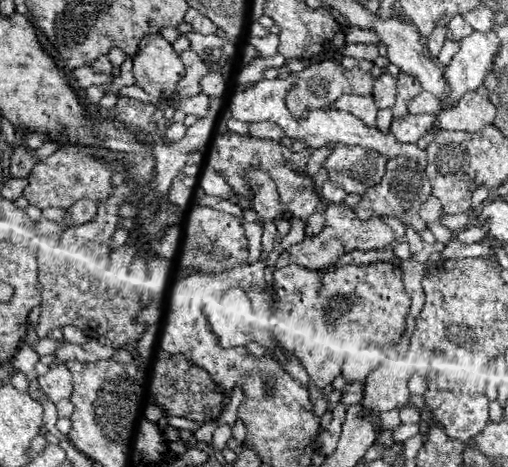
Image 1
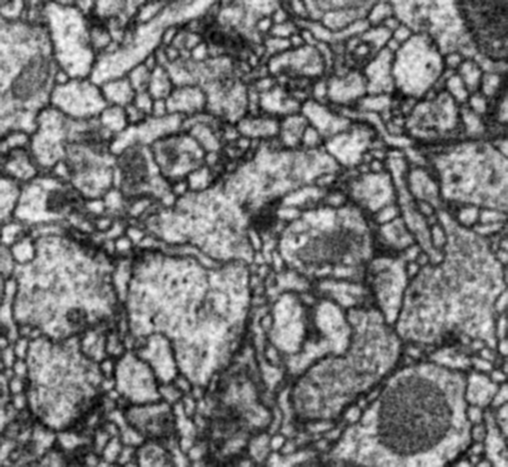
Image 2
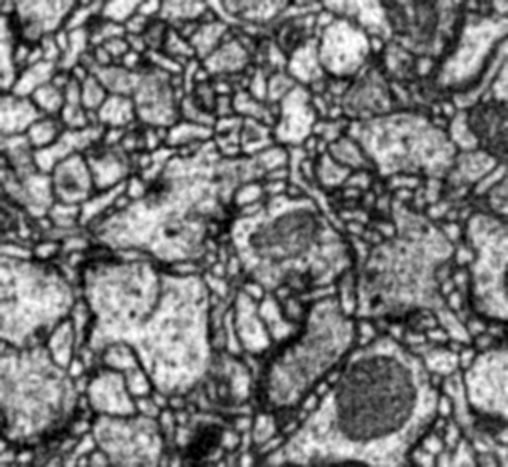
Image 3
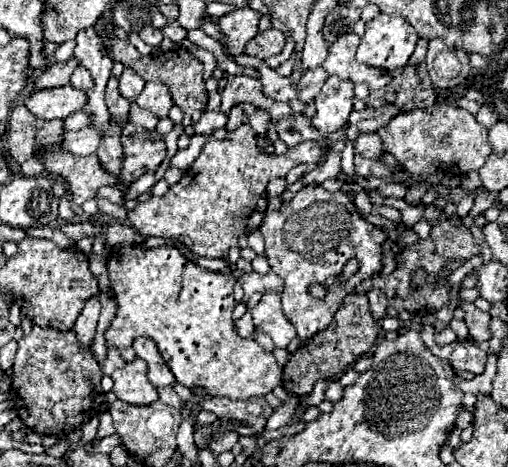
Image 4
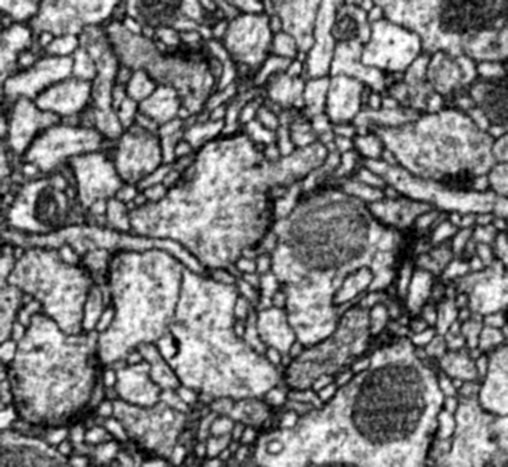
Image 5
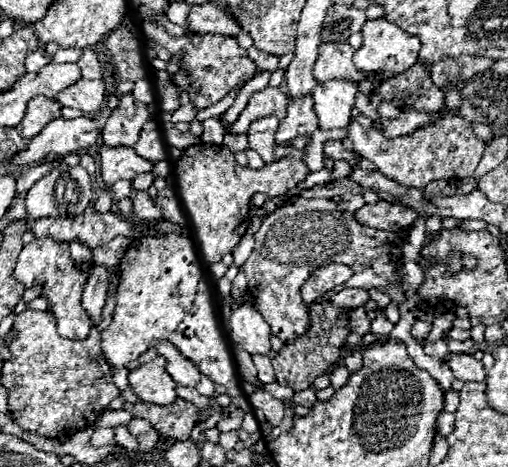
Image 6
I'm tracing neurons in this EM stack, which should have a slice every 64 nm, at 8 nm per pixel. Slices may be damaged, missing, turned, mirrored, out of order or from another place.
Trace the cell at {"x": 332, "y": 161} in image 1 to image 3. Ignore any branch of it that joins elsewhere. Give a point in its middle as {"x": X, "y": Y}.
{"x": 107, "y": 167}

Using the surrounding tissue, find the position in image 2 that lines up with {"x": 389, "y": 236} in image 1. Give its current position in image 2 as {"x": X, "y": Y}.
{"x": 148, "y": 224}

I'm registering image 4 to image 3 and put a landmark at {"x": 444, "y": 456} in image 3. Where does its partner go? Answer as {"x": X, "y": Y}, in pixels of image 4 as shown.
{"x": 469, "y": 458}

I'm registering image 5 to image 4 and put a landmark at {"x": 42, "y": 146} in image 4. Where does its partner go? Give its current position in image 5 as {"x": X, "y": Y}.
{"x": 46, "y": 144}

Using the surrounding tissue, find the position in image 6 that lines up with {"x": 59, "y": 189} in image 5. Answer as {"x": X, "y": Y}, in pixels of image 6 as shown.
{"x": 78, "y": 170}

